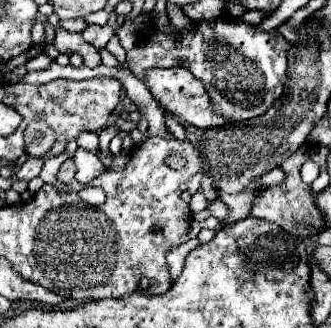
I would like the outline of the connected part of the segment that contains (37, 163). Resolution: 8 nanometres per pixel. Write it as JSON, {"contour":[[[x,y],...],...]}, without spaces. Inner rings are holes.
{"contour":[[[29,157],[17,172],[17,177],[20,180],[29,182],[31,179],[39,176],[43,163],[42,159]]]}

